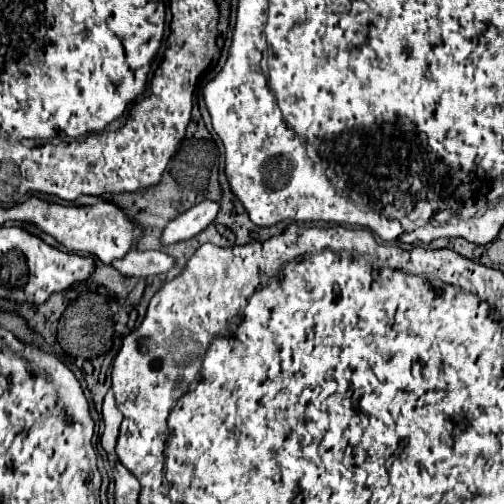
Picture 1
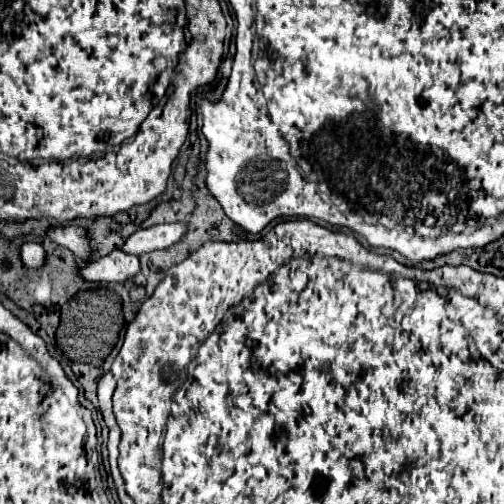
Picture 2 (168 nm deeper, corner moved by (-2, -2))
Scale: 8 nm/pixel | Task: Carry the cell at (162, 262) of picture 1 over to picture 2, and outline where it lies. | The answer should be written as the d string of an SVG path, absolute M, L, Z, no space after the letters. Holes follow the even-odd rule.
M120 249L100 257L98 261L88 263L80 275L88 281L110 281L110 283L124 283L126 279L140 273L140 259L136 255L128 255Z

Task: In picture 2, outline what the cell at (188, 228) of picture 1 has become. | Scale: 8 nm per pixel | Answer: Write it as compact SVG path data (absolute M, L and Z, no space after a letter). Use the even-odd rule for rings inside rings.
M162 223L148 229L138 229L132 237L128 237L122 251L132 255L144 255L148 251L168 249L170 245L182 241L186 231L188 231L186 223Z

